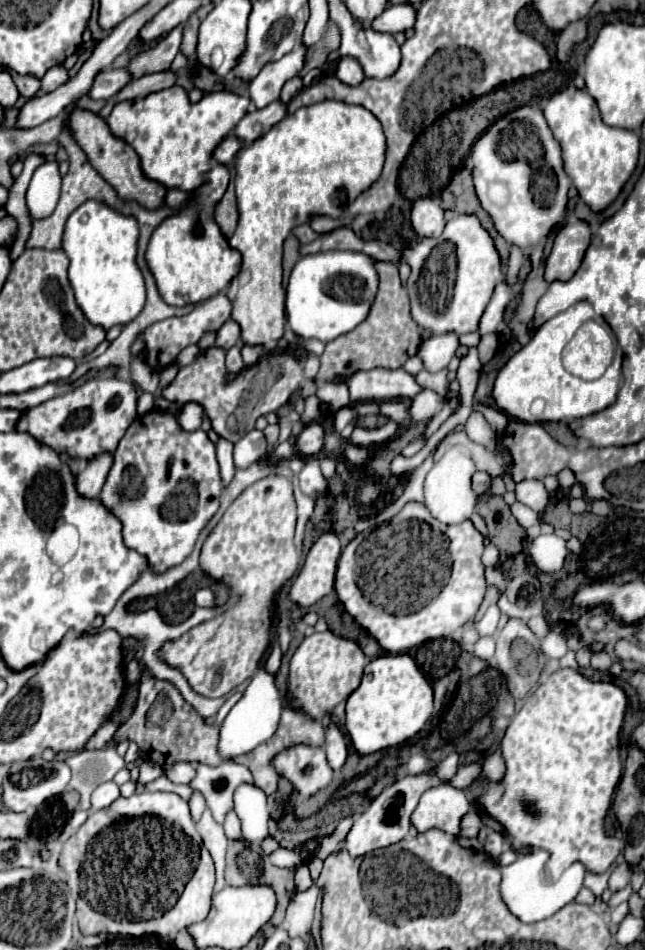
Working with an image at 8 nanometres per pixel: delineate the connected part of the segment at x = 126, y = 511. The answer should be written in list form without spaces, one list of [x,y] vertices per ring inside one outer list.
[[[153,409],[137,417],[119,441],[99,501],[121,521],[123,543],[141,553],[151,571],[165,573],[191,555],[201,531],[219,509],[221,489],[215,447],[207,433],[181,433],[175,415]]]

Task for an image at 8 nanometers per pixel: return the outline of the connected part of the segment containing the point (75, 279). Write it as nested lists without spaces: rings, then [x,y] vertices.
[[[93,199],[85,201],[67,219],[65,233],[63,233],[63,251],[71,261],[69,281],[75,291],[77,305],[93,325],[99,325],[105,331],[111,329],[113,325],[131,323],[145,305],[145,281],[137,267],[137,241],[139,241],[139,225],[133,217],[125,217],[115,209],[109,209],[105,203],[99,203]]]

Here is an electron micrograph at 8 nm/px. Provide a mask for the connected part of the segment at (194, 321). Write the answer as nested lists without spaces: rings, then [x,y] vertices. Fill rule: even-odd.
[[[221,291],[215,297],[211,297],[209,301],[195,305],[195,309],[185,317],[169,317],[165,321],[159,321],[157,325],[151,325],[141,335],[141,339],[145,341],[145,363],[155,369],[163,369],[163,367],[171,365],[171,361],[177,357],[177,353],[181,349],[185,349],[191,343],[197,343],[209,331],[219,331],[223,327],[223,323],[231,317],[231,309],[233,309],[233,305],[227,297],[227,291]]]

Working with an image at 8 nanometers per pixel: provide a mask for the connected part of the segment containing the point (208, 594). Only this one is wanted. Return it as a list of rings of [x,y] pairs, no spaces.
[[[199,589],[195,593],[195,605],[199,607],[215,607],[215,595],[211,589]]]

